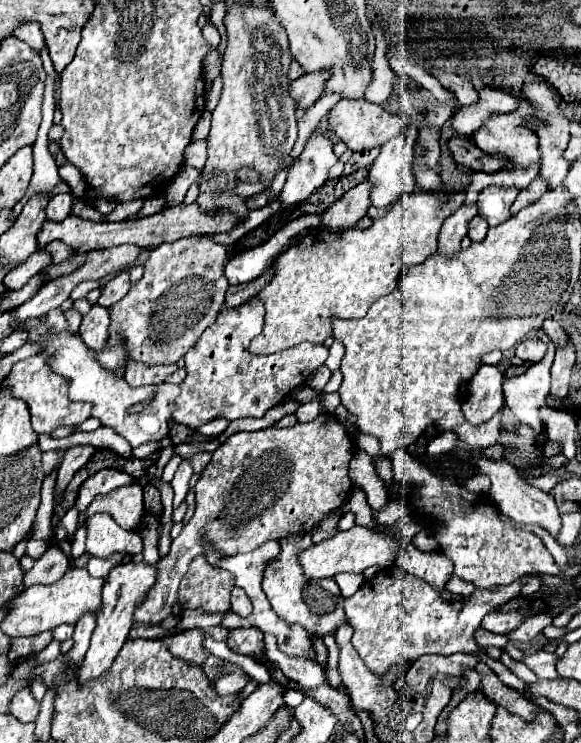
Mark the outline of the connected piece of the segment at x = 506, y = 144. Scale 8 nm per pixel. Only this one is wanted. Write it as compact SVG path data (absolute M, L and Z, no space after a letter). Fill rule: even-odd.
M518 112L492 114L472 136L484 152L506 156L508 166L528 166L540 160L538 136Z

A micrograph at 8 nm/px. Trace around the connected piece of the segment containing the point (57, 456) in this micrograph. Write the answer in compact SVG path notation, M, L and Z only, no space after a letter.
M54 450L54 452L44 452L44 456L42 456L42 464L44 464L44 472L46 474L50 474L54 468L58 468L60 466L60 462L62 462L62 456L64 456L64 452L62 450Z

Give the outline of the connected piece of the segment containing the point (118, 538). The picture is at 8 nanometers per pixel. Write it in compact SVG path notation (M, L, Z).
M96 514L92 518L86 520L86 552L90 556L96 556L96 558L110 558L114 552L120 552L120 550L126 550L130 548L130 544L142 544L140 536L132 530L124 530L120 528L112 516L108 514Z

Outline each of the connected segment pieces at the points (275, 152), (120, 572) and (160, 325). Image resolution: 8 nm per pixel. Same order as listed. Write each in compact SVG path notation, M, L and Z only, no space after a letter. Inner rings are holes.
M234 2L228 8L224 26L226 50L222 56L222 94L212 112L208 162L202 170L196 202L202 208L210 208L210 212L216 208L236 208L236 212L248 214L244 198L232 196L236 170L248 166L262 176L262 182L272 180L298 136L296 102L290 98L292 80L288 78L292 56L288 34L270 6Z
M146 562L116 564L110 570L110 574L104 582L104 588L102 588L102 606L100 606L100 612L98 612L98 624L94 628L90 648L88 648L86 658L84 658L80 672L78 672L80 684L84 684L86 680L92 680L92 678L98 678L102 672L106 672L112 666L114 656L120 652L120 648L128 640L128 632L134 626L134 610L136 610L136 606L140 606L144 602L148 590L156 582L156 576L158 576L156 564L150 566Z
M182 238L172 244L160 244L152 250L150 260L144 266L142 280L130 288L130 292L110 306L110 342L108 348L96 352L96 358L108 368L124 368L126 356L140 360L148 366L154 364L172 364L178 362L188 348L196 342L196 338L216 320L220 308L224 306L224 294L228 290L228 280L224 276L224 266L228 262L228 248L224 244L214 242L212 238ZM118 338L126 338L126 346L120 344Z

